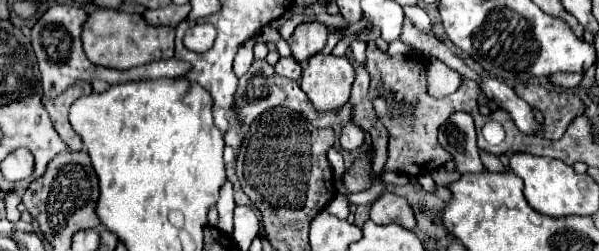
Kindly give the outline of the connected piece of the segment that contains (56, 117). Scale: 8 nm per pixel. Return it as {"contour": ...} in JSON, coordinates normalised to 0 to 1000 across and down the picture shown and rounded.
{"contour":[[[132,323],[132,331],[122,331],[112,363],[105,363],[98,386],[92,394],[78,394],[75,402],[75,434],[98,530],[98,546],[115,578],[119,602],[135,602],[139,570],[135,570],[135,546],[119,514],[119,490],[112,474],[112,450],[115,450],[115,426],[119,410],[135,386],[135,378],[149,378],[155,371],[152,339],[145,323]]]}

